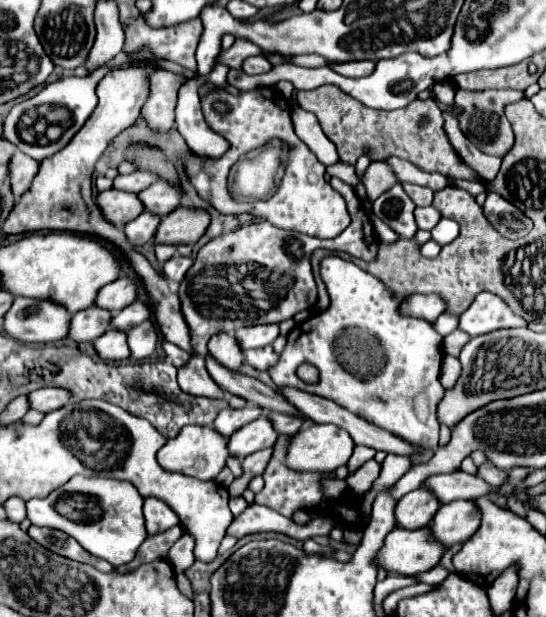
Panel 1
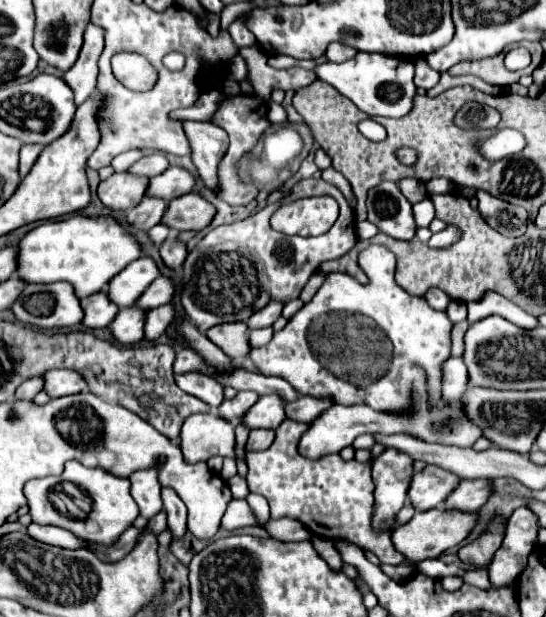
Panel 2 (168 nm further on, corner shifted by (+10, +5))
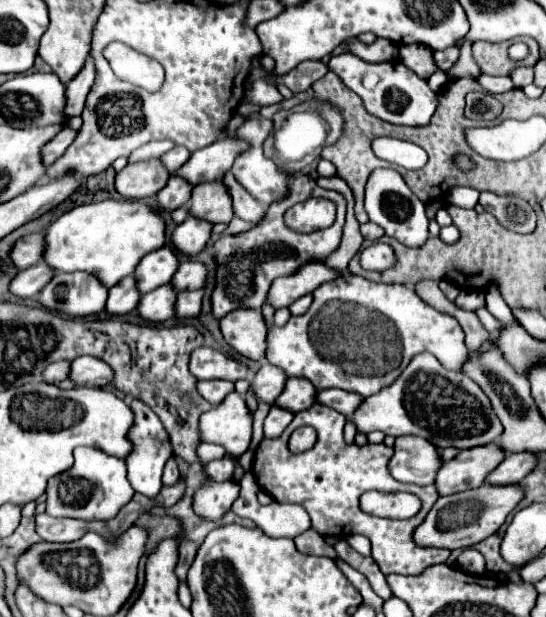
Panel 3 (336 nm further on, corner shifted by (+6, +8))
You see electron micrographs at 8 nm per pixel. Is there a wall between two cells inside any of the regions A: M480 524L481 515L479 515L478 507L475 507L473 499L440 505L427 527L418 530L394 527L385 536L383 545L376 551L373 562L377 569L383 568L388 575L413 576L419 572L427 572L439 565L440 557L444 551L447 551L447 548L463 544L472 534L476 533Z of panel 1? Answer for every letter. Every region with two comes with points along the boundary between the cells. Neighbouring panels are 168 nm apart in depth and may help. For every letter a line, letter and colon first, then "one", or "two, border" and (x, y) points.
A: two, border (427, 527), (430, 534), (446, 548)

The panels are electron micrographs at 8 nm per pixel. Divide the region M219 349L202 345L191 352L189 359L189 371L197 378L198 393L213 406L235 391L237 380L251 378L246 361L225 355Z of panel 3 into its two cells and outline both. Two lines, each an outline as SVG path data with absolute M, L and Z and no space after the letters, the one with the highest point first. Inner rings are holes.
M202 345L191 352L189 371L197 380L237 382L251 378L246 361L225 355L218 347Z
M197 380L196 389L200 396L205 398L213 406L220 404L226 395L231 394L234 390L235 382L226 380Z

